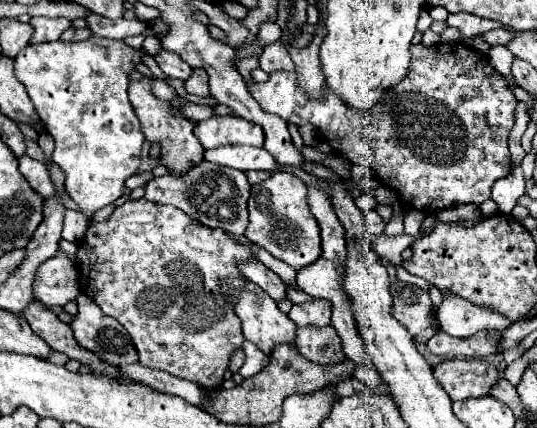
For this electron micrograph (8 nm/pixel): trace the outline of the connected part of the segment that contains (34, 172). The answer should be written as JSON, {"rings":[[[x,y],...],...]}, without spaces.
{"rings":[[[25,154],[19,158],[19,170],[27,178],[31,188],[35,192],[39,192],[43,198],[49,198],[55,194],[55,186],[53,186],[53,180],[49,176],[49,170],[41,160],[33,160],[31,156]]]}

